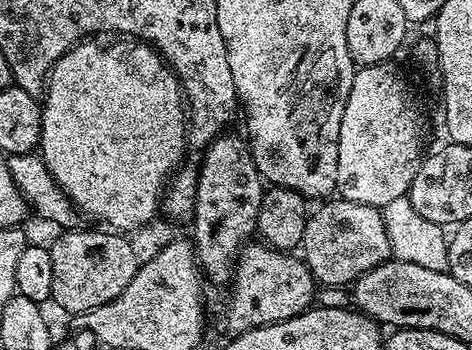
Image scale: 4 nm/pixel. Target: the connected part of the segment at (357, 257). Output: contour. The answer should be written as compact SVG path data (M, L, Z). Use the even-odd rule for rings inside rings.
M329 199L313 211L306 222L302 241L302 259L317 285L351 285L366 270L374 270L392 256L390 237L384 225L384 213L358 202Z

